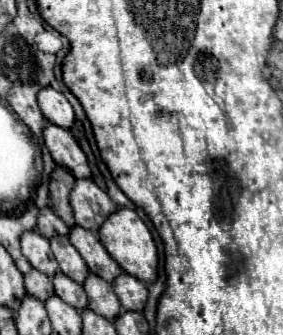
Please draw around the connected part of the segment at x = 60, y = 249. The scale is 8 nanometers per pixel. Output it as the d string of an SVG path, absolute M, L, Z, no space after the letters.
M55 235L49 239L49 243L51 243L51 253L57 259L61 271L65 275L69 275L73 281L83 283L89 269L87 269L85 261L81 259L79 251L69 243L69 239L65 235Z

